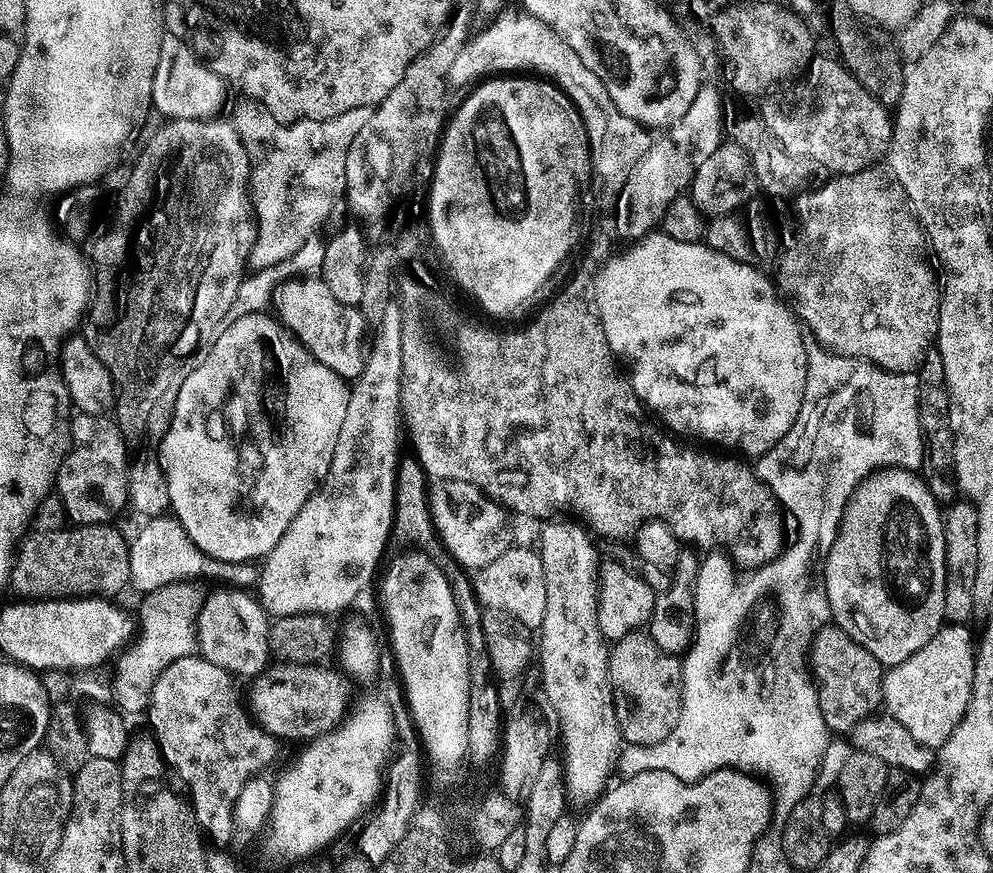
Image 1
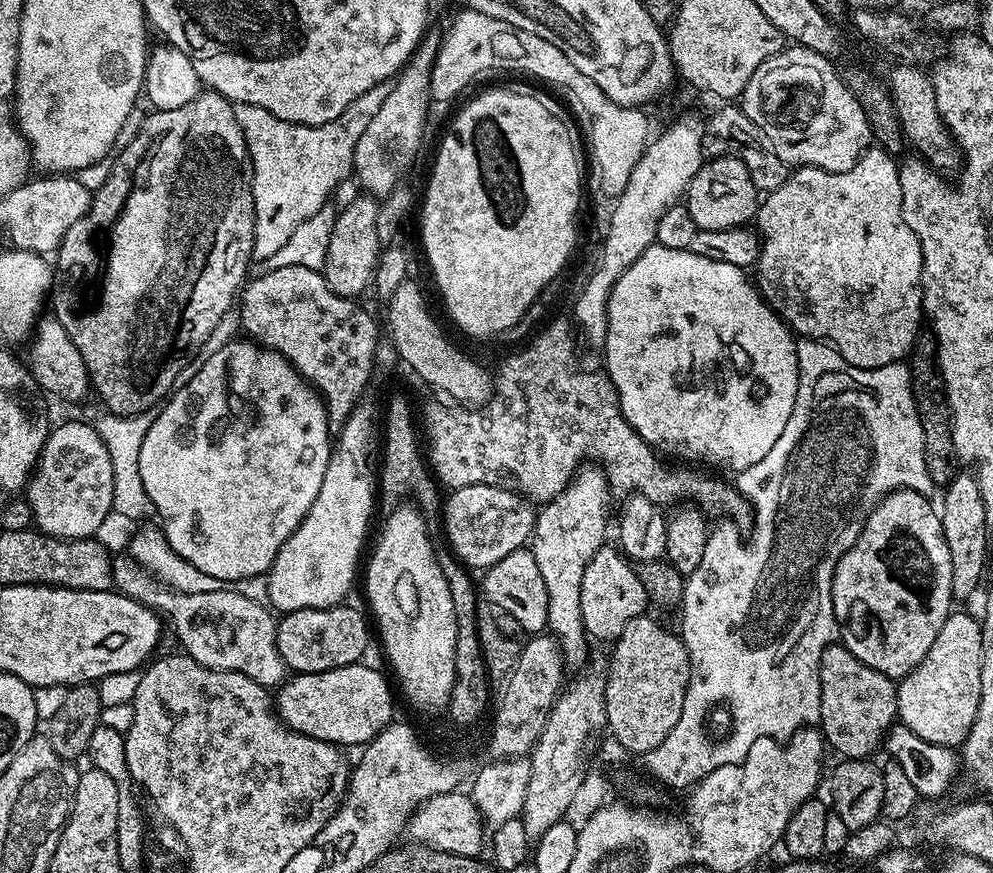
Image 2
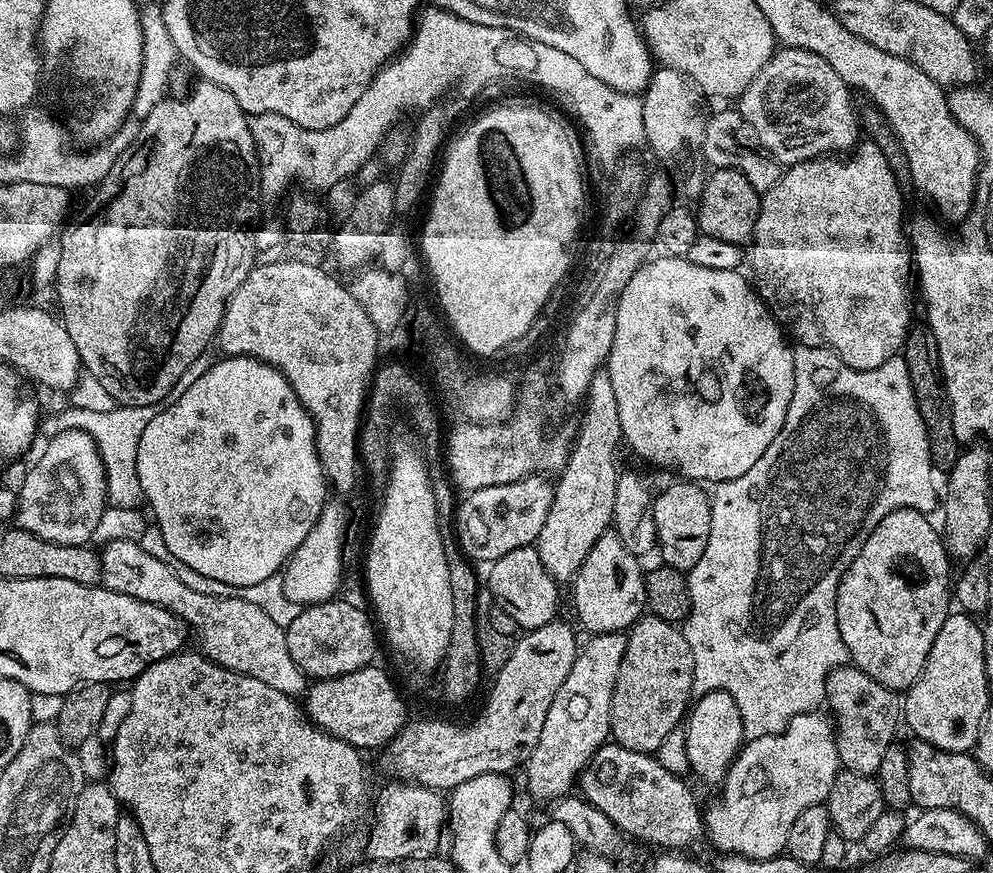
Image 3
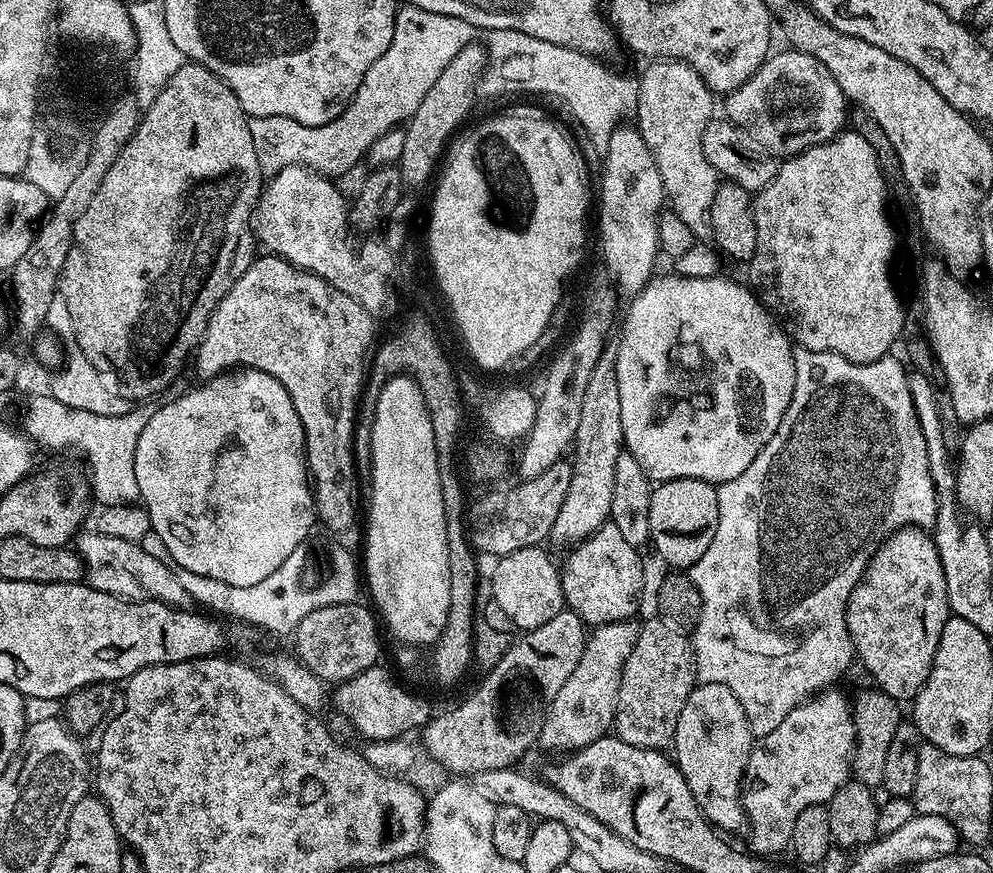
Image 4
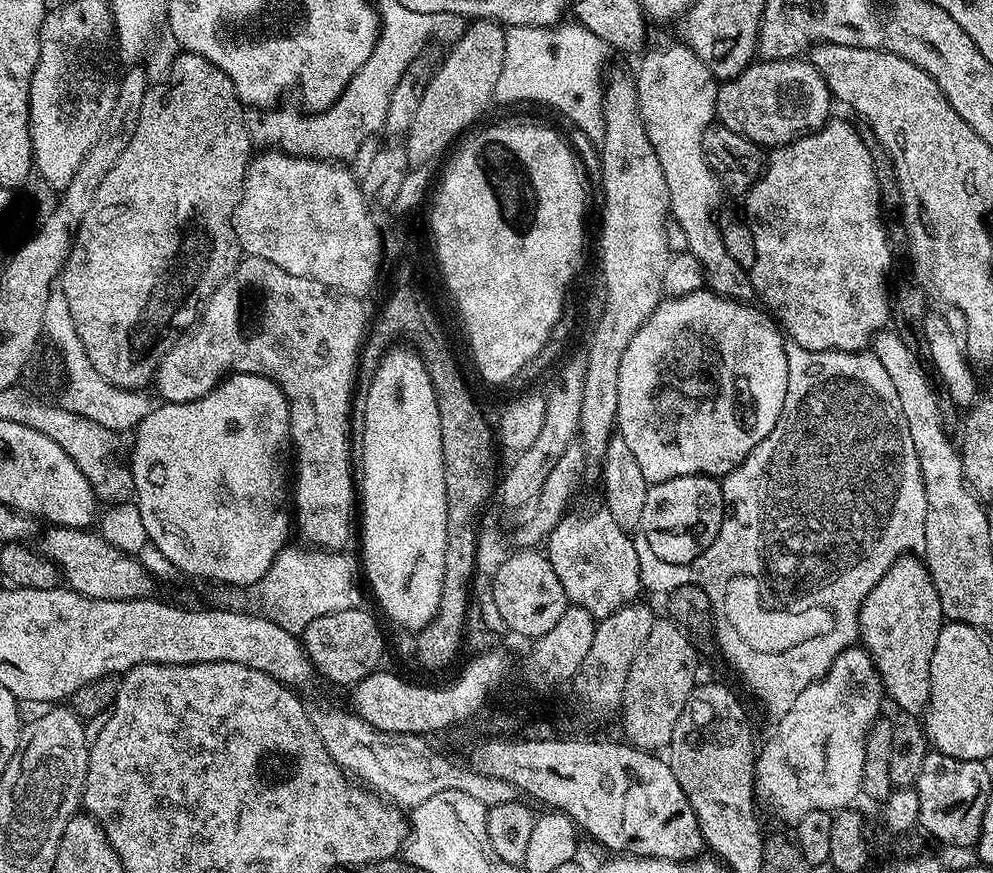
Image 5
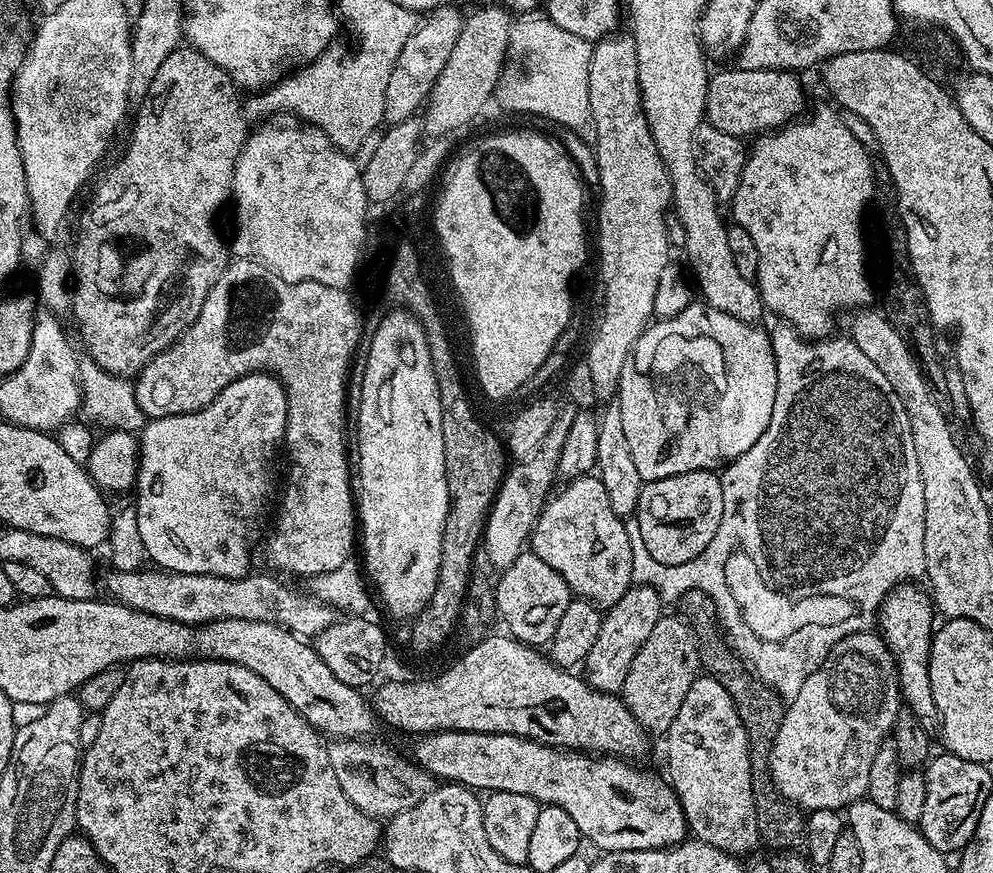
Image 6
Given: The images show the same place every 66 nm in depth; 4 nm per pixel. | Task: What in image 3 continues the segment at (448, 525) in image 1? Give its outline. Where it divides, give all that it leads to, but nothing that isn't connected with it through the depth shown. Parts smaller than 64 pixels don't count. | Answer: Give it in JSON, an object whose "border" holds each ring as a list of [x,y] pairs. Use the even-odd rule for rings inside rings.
{"border":[[[537,474],[527,476],[525,480],[519,480],[513,484],[486,486],[482,490],[467,493],[463,497],[464,501],[461,504],[459,501],[454,508],[454,527],[460,549],[473,562],[479,562],[479,560],[491,562],[502,558],[502,554],[510,554],[510,550],[535,545],[538,534],[542,534],[542,526],[546,523],[546,516],[550,514],[553,491],[553,481]]]}

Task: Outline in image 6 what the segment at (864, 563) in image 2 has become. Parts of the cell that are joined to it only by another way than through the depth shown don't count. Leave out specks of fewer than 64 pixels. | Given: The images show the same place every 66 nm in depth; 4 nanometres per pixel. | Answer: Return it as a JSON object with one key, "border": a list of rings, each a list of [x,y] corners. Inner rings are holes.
{"border":[[[905,582],[892,589],[884,599],[878,613],[878,632],[888,643],[888,649],[896,657],[896,669],[900,679],[900,695],[907,711],[922,722],[929,734],[940,731],[940,715],[938,706],[934,706],[934,690],[930,690],[930,646],[934,635],[934,605],[931,595],[923,587],[915,588],[912,582]]]}

